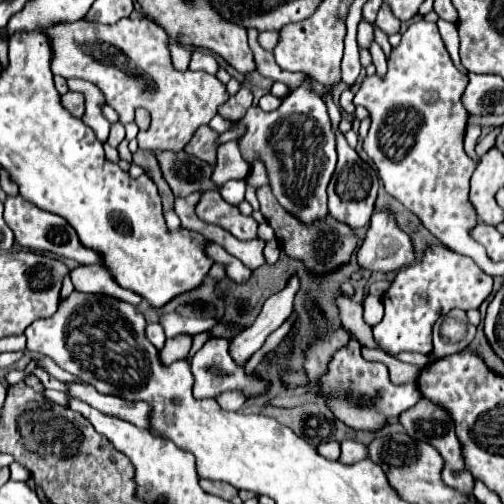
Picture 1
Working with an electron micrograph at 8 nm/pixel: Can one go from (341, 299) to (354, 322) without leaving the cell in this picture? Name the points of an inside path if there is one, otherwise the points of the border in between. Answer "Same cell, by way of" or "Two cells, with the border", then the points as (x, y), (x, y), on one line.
Same cell, by way of (345, 312)

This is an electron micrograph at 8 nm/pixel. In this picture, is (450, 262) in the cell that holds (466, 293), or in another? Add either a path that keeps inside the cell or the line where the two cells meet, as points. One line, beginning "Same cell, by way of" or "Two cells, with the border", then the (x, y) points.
Same cell, by way of (456, 279)

